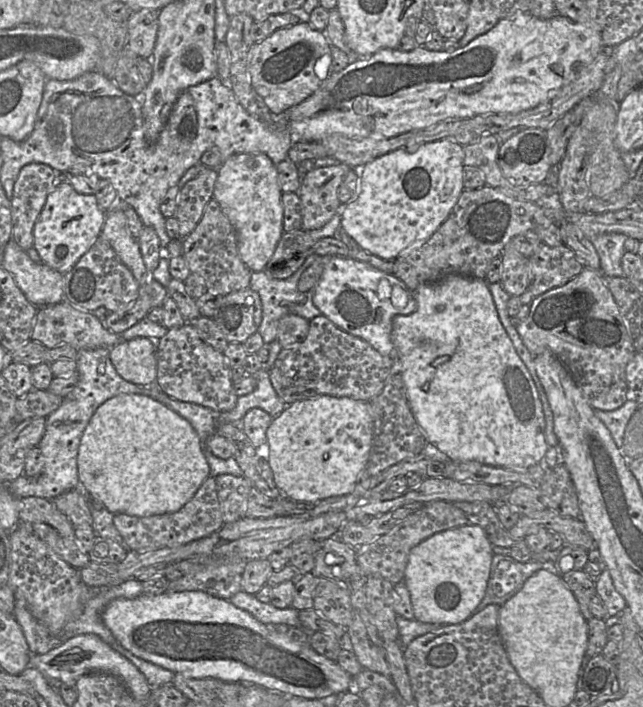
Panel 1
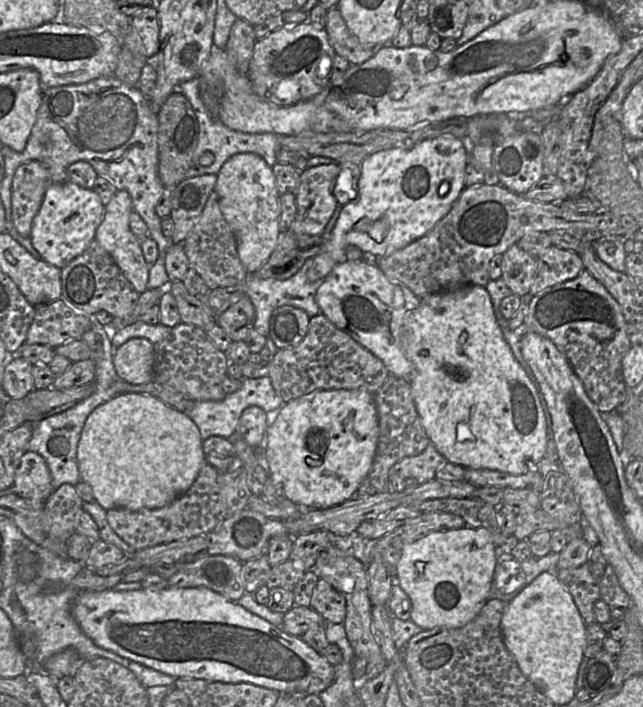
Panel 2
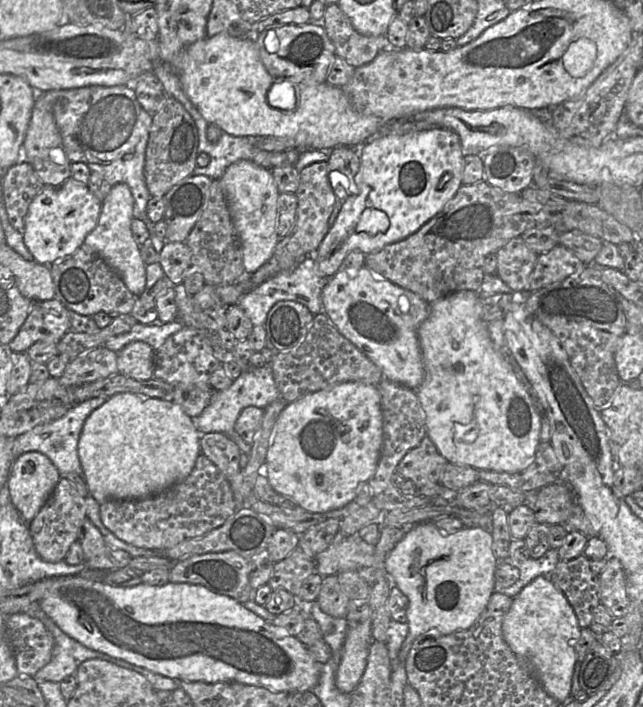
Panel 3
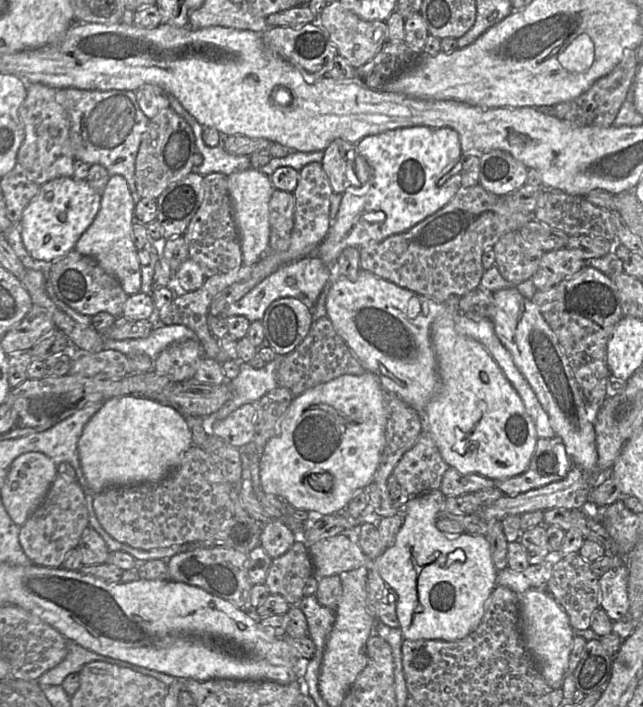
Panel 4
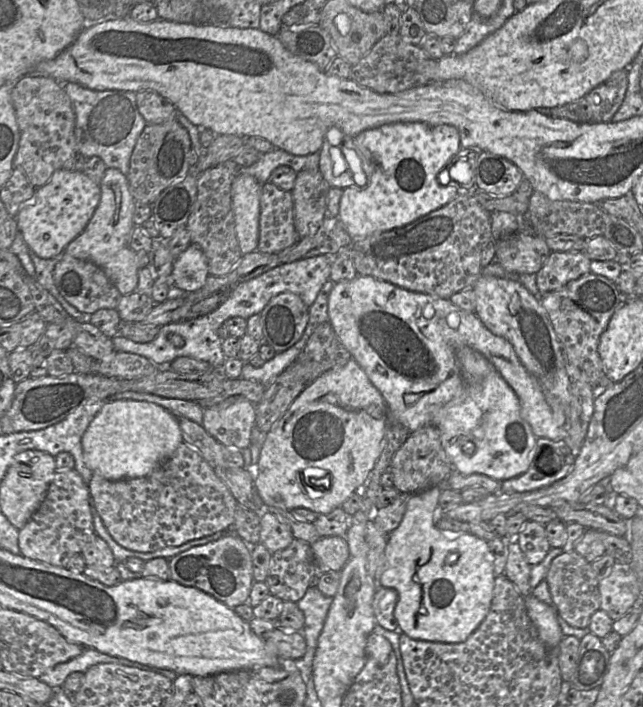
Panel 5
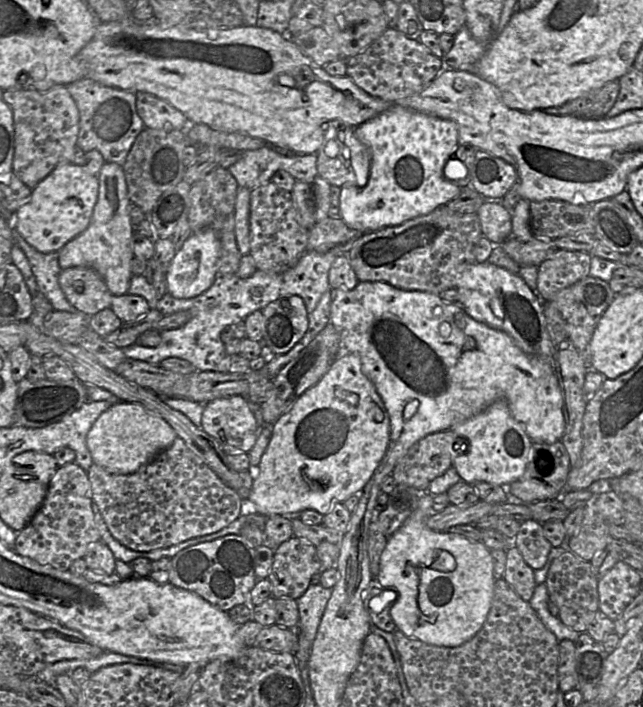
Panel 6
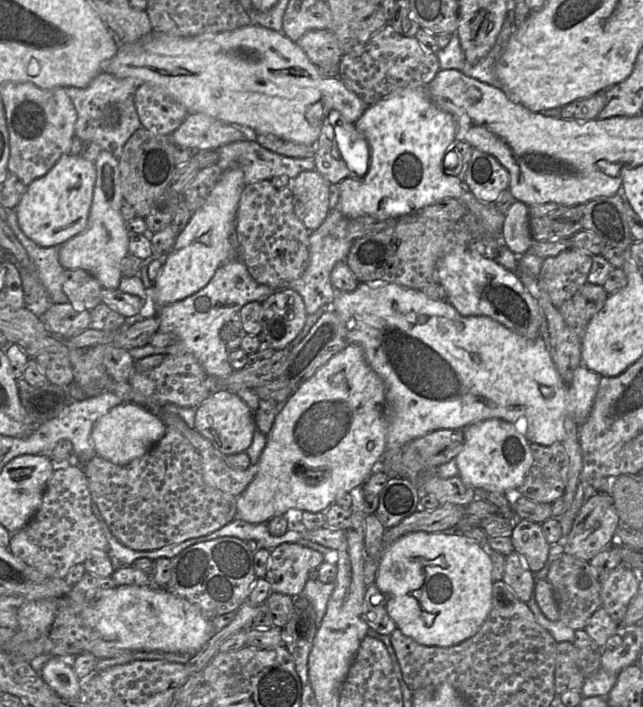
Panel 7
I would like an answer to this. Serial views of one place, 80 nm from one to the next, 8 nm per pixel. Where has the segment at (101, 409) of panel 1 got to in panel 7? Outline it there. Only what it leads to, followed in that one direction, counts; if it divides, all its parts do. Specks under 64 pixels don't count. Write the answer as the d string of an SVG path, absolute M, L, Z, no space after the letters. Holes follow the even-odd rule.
M122 403L94 423L91 441L96 456L122 466L149 452L164 437L166 428L163 421L149 409L134 403Z

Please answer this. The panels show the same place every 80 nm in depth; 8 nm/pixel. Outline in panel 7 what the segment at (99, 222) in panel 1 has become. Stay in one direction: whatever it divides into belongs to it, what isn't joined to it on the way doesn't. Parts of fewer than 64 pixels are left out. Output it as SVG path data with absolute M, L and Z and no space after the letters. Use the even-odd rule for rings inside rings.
M64 154L44 176L28 185L17 205L18 224L23 233L42 247L61 245L87 226L96 182L96 168L80 155Z

